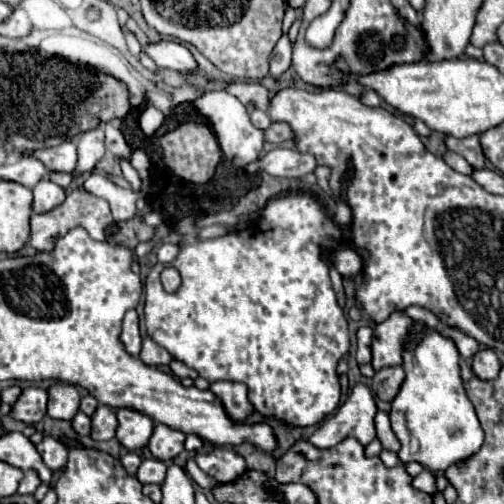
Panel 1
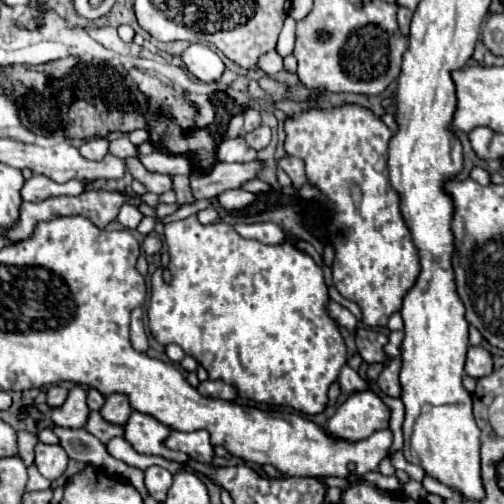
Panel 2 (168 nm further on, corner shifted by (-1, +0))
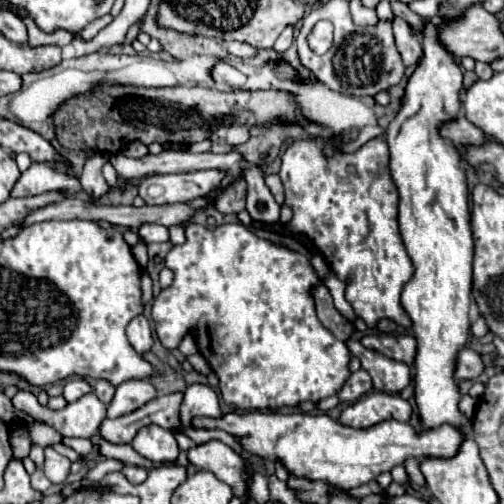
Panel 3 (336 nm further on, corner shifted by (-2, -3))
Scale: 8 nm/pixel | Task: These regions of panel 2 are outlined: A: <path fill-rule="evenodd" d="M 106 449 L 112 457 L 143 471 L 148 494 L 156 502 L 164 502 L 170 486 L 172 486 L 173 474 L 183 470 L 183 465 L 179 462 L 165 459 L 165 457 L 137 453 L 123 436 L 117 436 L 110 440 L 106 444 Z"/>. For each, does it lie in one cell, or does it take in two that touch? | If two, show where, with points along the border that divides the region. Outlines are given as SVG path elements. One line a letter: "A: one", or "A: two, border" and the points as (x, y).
A: two, border (143, 472), (150, 465), (157, 464), (164, 466), (172, 474)

